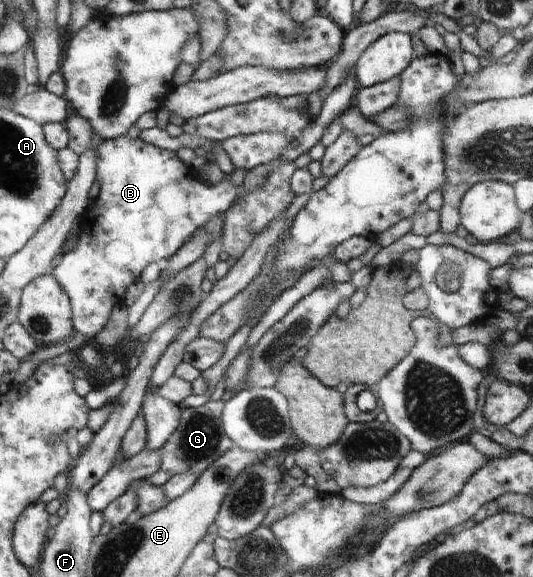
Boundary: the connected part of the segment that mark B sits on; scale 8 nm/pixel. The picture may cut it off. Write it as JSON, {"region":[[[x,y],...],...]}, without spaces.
{"region":[[[142,137],[103,140],[96,149],[96,161],[96,181],[100,183],[100,192],[78,217],[78,243],[52,271],[70,293],[74,331],[88,337],[86,342],[92,342],[106,327],[112,309],[123,301],[126,287],[140,277],[140,271],[152,261],[163,266],[201,227],[206,227],[210,219],[224,214],[240,193],[240,188],[230,181],[229,176],[206,187],[194,177],[194,171],[176,157],[176,153],[156,147]]]}

